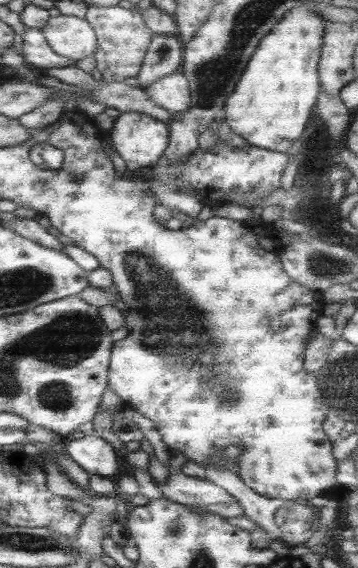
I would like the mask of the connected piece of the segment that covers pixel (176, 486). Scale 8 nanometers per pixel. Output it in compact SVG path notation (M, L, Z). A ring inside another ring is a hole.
M171 472L166 482L156 482L155 478L153 478L153 481L166 498L179 504L205 507L208 504L231 504L232 502L238 502L236 498L227 494L226 490L215 486L212 482L200 479L199 477L185 475L182 472Z

